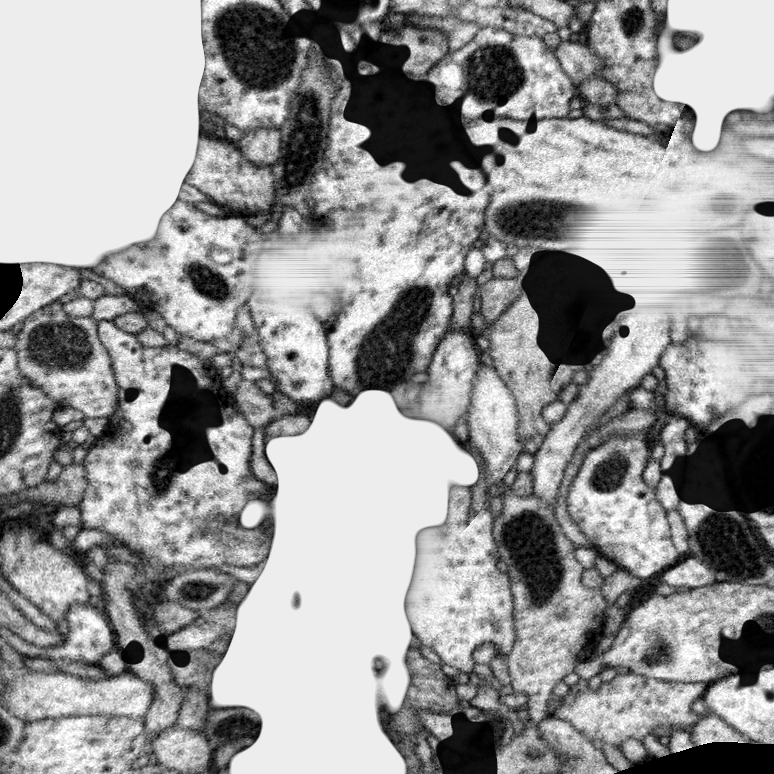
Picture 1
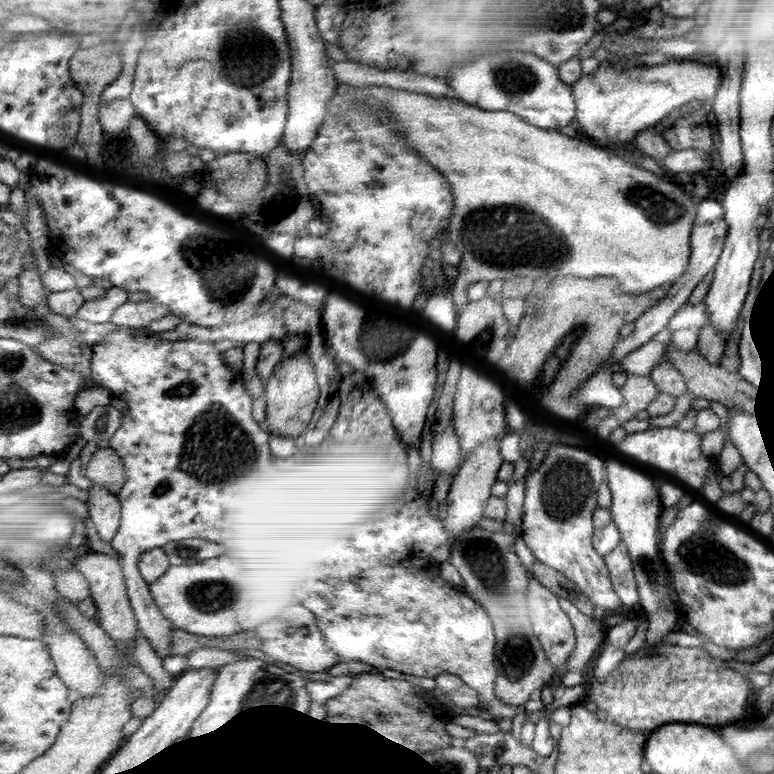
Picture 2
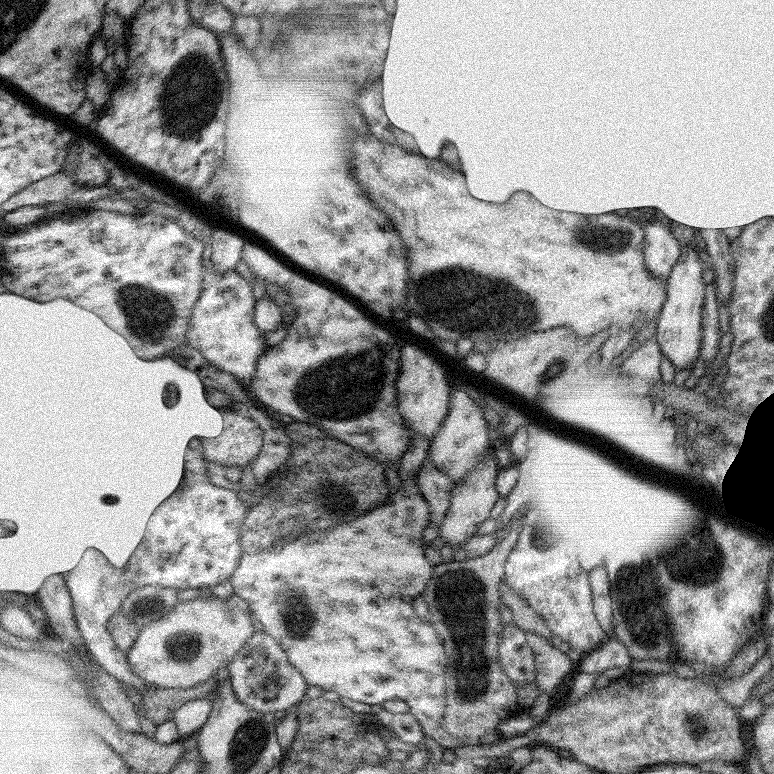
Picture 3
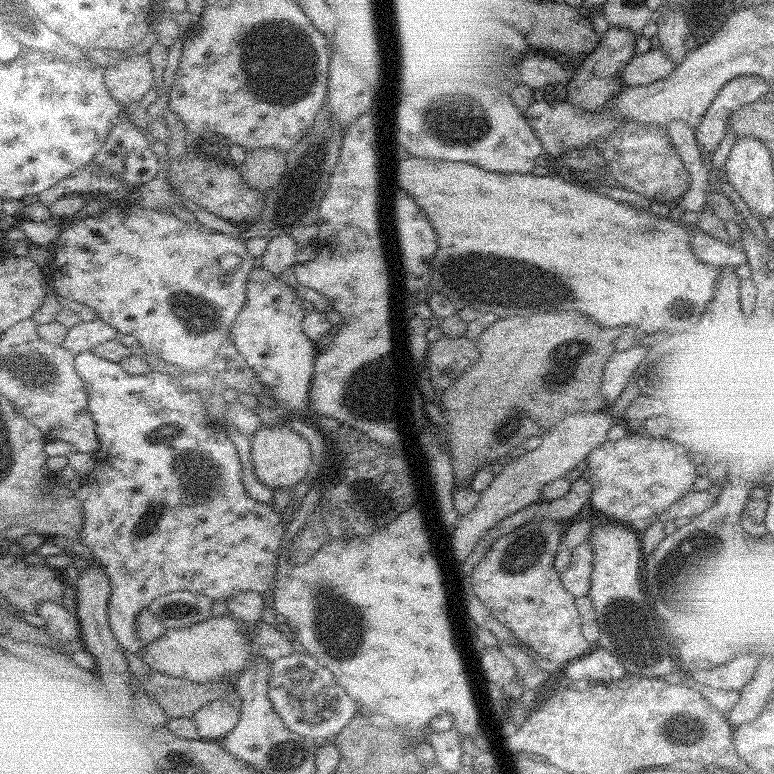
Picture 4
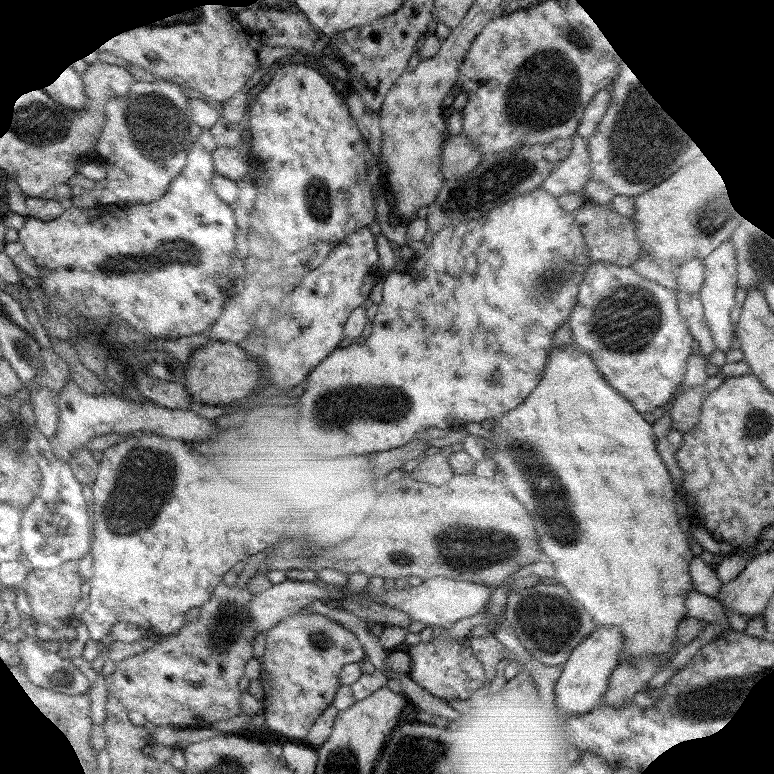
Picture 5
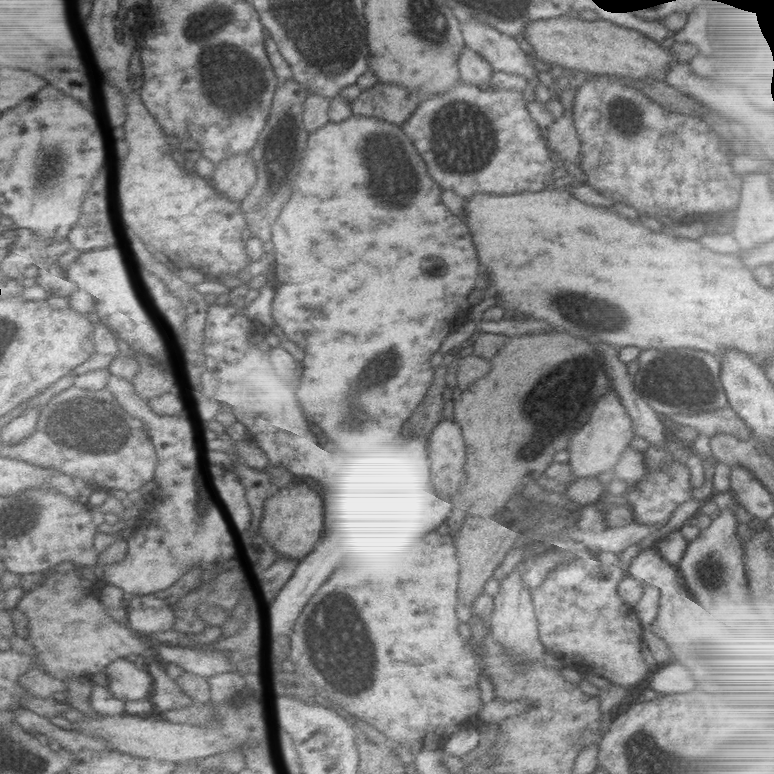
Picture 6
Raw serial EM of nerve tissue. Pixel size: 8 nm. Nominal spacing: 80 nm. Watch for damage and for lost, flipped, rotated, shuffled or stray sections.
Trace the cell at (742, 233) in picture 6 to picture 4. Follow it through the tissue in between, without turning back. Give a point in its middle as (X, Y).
(750, 171)

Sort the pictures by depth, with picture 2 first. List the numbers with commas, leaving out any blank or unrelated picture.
2, 3, 4, 1, 5, 6

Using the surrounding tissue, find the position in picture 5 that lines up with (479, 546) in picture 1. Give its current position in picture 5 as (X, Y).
(195, 580)

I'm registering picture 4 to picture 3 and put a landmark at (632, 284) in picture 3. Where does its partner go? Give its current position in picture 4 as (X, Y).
(668, 276)

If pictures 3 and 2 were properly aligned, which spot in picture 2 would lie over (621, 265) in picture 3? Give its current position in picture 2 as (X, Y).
(675, 236)

